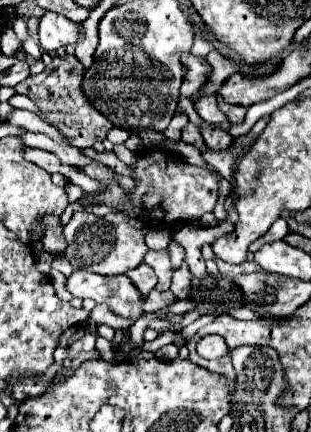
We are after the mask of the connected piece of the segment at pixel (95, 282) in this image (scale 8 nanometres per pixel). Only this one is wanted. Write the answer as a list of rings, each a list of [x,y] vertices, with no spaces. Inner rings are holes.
[[[73,270],[73,274],[67,276],[65,288],[77,298],[91,298],[97,304],[107,304],[119,316],[137,320],[143,314],[143,296],[137,294],[137,288],[127,276],[101,276]]]

